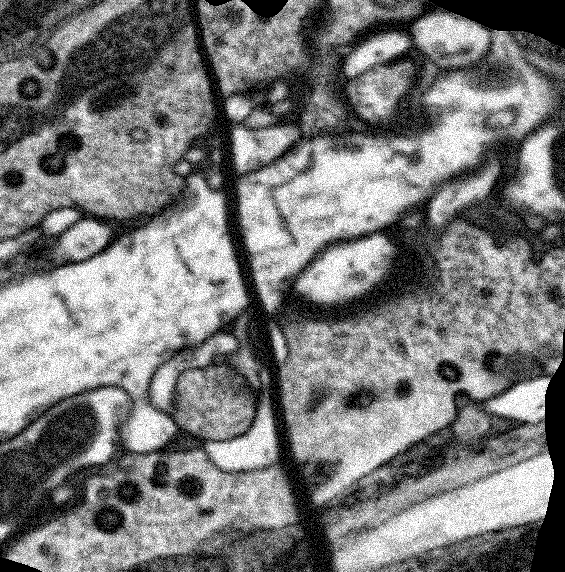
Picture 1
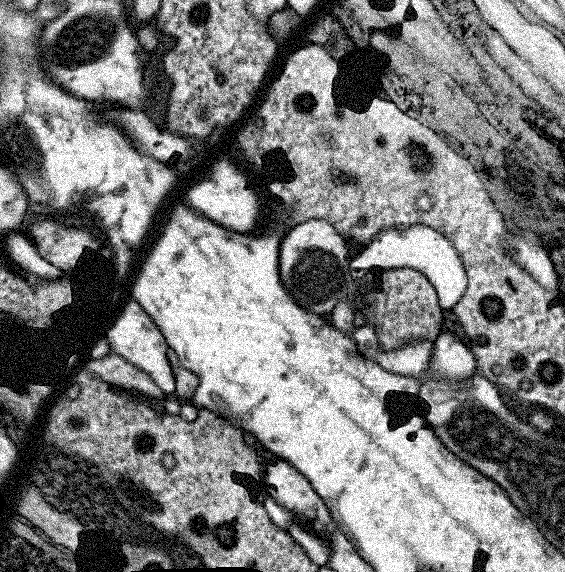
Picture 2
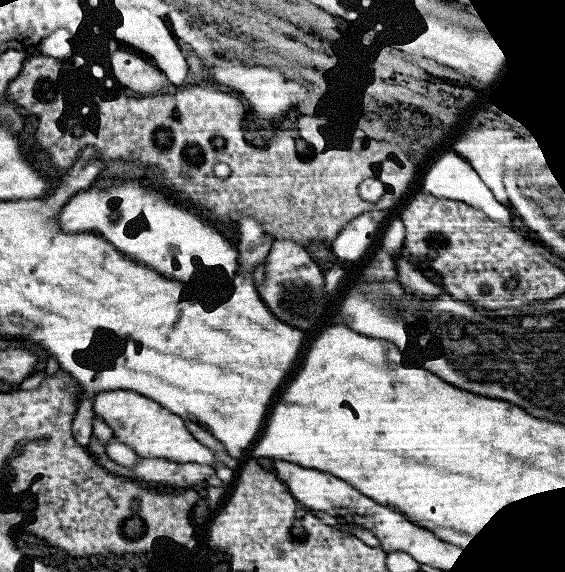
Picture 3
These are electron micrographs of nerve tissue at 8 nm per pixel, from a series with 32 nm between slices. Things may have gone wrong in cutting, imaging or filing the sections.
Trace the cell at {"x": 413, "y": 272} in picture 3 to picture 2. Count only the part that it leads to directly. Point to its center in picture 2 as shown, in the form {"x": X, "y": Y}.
{"x": 453, "y": 362}

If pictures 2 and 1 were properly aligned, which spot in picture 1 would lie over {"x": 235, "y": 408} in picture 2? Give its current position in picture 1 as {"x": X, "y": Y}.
{"x": 174, "y": 212}

